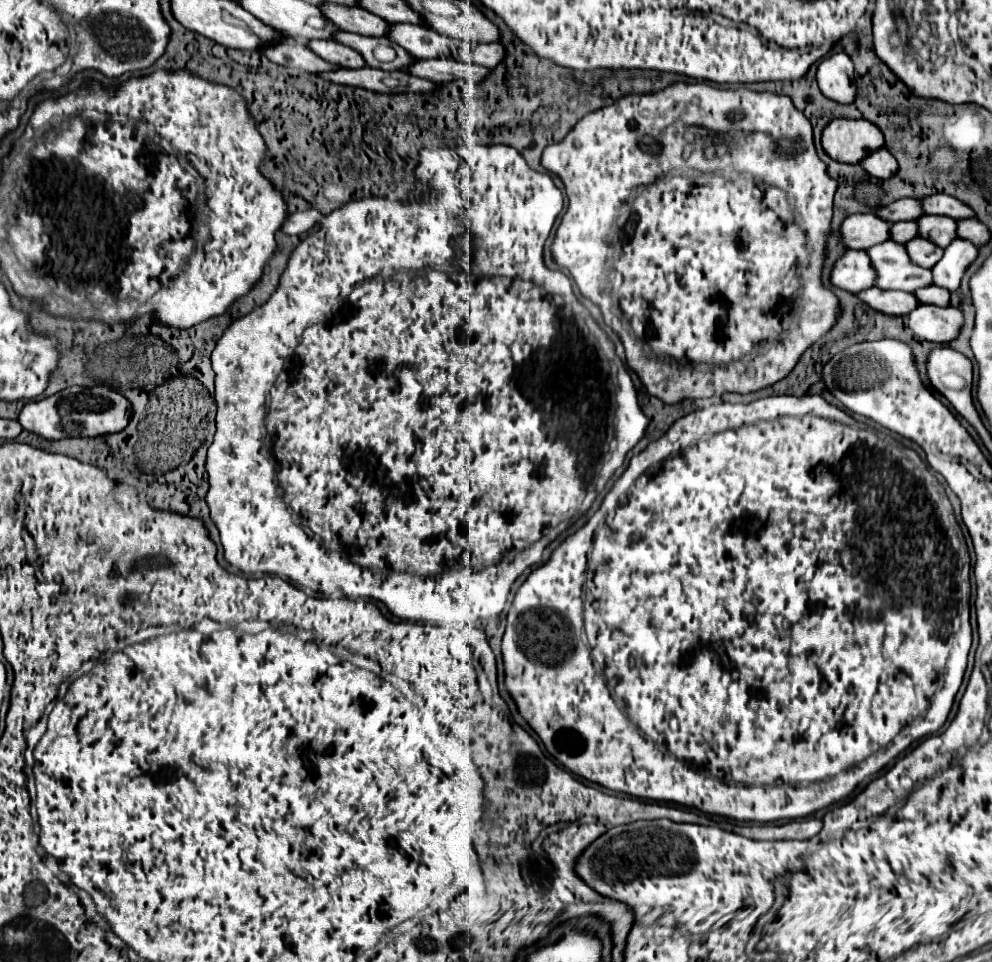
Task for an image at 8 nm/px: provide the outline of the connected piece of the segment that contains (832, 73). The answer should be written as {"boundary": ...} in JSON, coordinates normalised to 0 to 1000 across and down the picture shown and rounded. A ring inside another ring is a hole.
{"boundary":[[[853,56],[833,58],[825,69],[823,81],[833,102],[845,108],[859,108],[863,104],[861,67]]]}

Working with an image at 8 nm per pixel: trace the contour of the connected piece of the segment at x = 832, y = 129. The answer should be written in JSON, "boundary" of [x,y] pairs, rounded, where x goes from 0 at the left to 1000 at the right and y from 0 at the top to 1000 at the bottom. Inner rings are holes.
{"boundary":[[[839,125],[829,139],[829,152],[843,168],[867,170],[875,158],[891,154],[891,139],[875,125]]]}

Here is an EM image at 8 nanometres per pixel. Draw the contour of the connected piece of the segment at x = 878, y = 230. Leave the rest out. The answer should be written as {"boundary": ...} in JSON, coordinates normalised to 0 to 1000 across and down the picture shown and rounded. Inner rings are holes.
{"boundary":[[[859,222],[849,233],[849,247],[859,260],[873,260],[897,249],[897,233],[883,222]]]}

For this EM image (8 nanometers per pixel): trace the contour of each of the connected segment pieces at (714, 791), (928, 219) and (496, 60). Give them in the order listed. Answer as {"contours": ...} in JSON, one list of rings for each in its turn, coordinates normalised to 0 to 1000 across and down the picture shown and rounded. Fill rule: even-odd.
{"contours":[[[[811,410],[808,413],[780,411],[763,415],[755,420],[718,420],[716,424],[710,424],[710,426],[704,426],[700,430],[694,430],[694,432],[685,435],[669,451],[669,455],[665,455],[663,459],[655,462],[651,468],[636,476],[631,491],[619,501],[615,511],[609,516],[607,526],[601,530],[601,534],[583,553],[573,557],[556,574],[552,584],[548,584],[546,588],[538,590],[532,597],[532,601],[528,603],[528,607],[522,611],[522,615],[518,620],[518,626],[516,626],[516,632],[512,636],[512,649],[510,649],[510,657],[508,657],[508,663],[506,663],[506,686],[508,686],[508,713],[514,719],[516,728],[520,730],[520,736],[522,736],[524,744],[544,765],[544,769],[548,771],[550,780],[569,798],[573,798],[577,805],[587,807],[587,809],[591,809],[591,811],[595,811],[599,815],[605,815],[605,817],[609,817],[613,821],[635,825],[635,827],[643,827],[643,830],[649,830],[649,832],[681,834],[681,836],[688,836],[688,838],[704,840],[704,842],[708,842],[712,846],[722,846],[722,848],[738,850],[738,852],[744,852],[744,854],[782,854],[782,852],[802,852],[802,850],[817,848],[819,844],[823,844],[827,840],[835,840],[837,836],[853,830],[873,807],[883,805],[897,790],[901,790],[905,784],[909,784],[921,769],[927,769],[933,763],[946,761],[952,755],[952,751],[956,746],[956,740],[960,736],[962,723],[964,723],[964,719],[966,719],[966,715],[970,711],[976,688],[978,667],[980,667],[980,655],[978,655],[978,578],[976,578],[976,568],[974,568],[972,555],[970,555],[970,551],[968,551],[968,547],[964,543],[960,524],[958,524],[952,507],[948,505],[944,495],[938,493],[933,482],[927,476],[923,476],[923,472],[917,472],[915,468],[919,468],[919,466],[909,464],[907,459],[897,455],[897,451],[891,451],[891,449],[887,449],[883,445],[871,445],[871,440],[863,438],[857,430],[849,428],[847,424],[841,424],[840,421],[833,418],[827,411]],[[595,570],[597,570],[597,582],[599,584],[595,584],[593,590],[591,590]],[[587,607],[589,607],[589,647],[587,647]],[[677,740],[681,740],[681,744],[685,744],[685,767],[681,767],[681,753],[673,753],[673,748],[677,748]],[[847,802],[851,802],[851,811],[839,811]]],[[[929,225],[925,229],[927,245],[940,249],[942,254],[954,258],[960,249],[966,247],[964,243],[964,229],[954,225]]],[[[498,44],[498,46],[478,46],[476,50],[466,50],[458,60],[468,62],[468,64],[478,64],[478,67],[484,67],[484,69],[490,69],[490,71],[500,71],[510,60],[510,52],[502,44]]]]}

